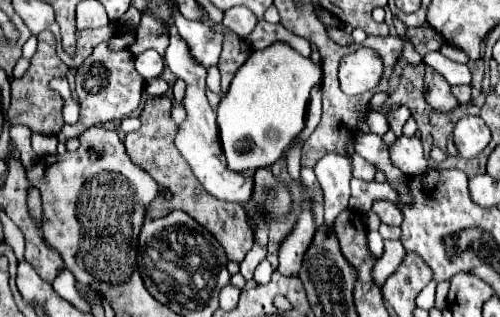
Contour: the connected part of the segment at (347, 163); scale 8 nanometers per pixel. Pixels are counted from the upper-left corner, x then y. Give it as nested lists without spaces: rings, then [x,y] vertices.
[[[327,153],[317,165],[315,175],[324,194],[324,223],[331,233],[335,217],[347,209],[349,181],[353,179],[351,159],[341,153]]]

